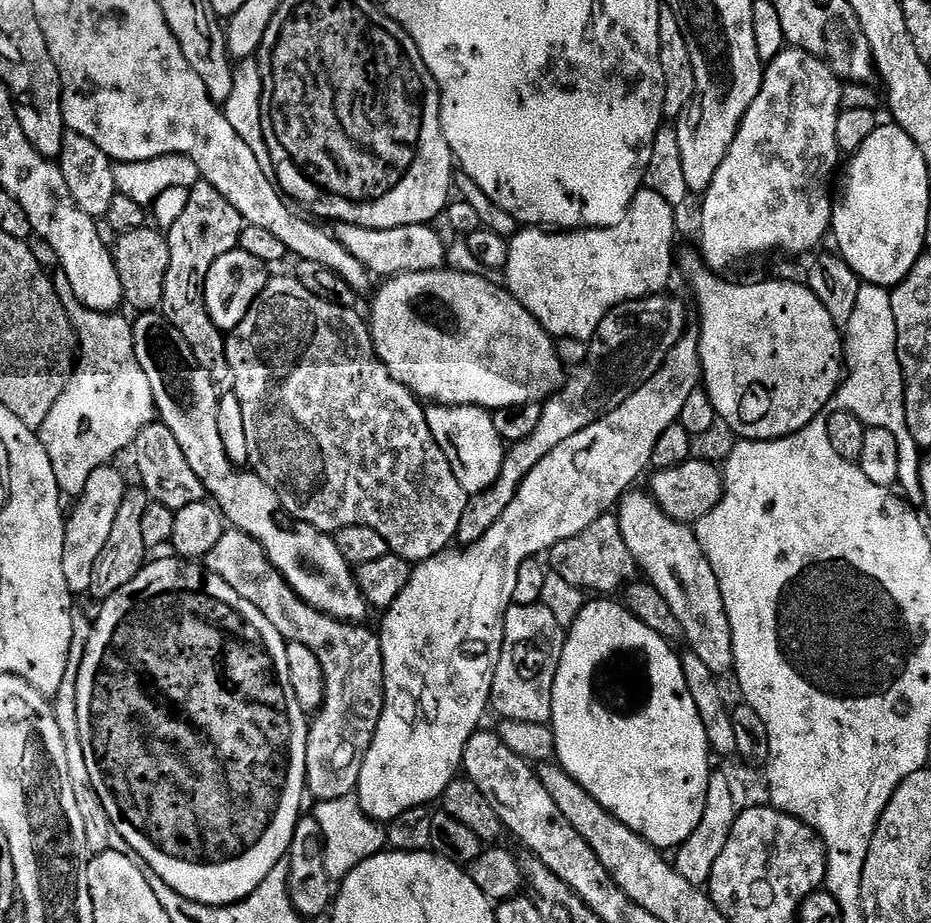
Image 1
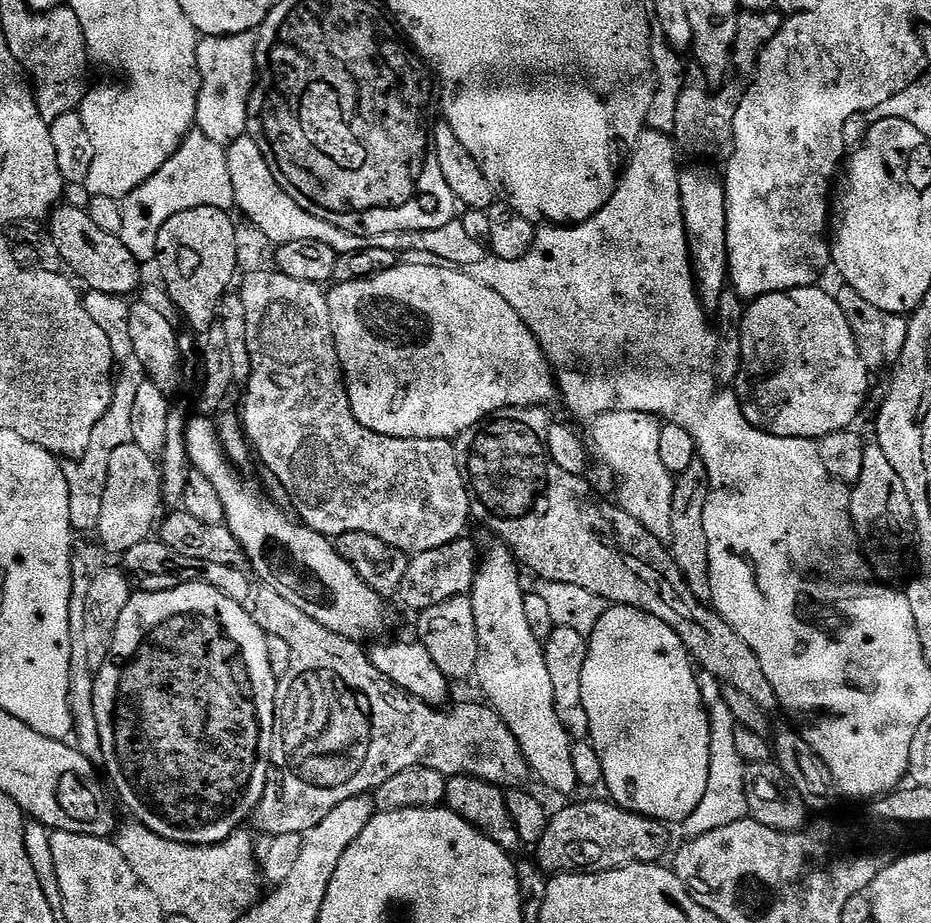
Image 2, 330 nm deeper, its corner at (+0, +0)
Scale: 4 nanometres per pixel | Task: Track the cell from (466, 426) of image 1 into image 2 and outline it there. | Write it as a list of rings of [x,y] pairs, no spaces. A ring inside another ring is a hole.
[[[496,542],[488,553],[483,553],[476,569],[476,580],[472,583],[470,599],[474,606],[474,626],[478,626],[478,662],[474,673],[474,680],[480,683],[484,691],[483,699],[506,722],[510,734],[522,746],[522,754],[528,763],[528,771],[536,776],[552,792],[561,792],[568,796],[577,791],[574,762],[570,759],[573,738],[558,722],[558,710],[554,706],[554,685],[550,683],[550,670],[546,667],[543,643],[534,638],[530,626],[526,622],[526,602],[524,601],[525,585],[520,585],[521,565],[512,551],[505,545]]]

